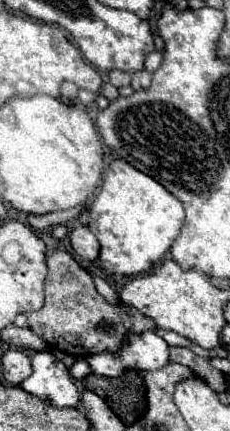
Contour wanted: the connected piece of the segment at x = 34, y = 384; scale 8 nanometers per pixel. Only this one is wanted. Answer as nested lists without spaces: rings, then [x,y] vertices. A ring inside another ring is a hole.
[[[52,352],[32,354],[32,374],[20,384],[32,396],[56,406],[56,408],[76,408],[80,392],[74,384],[70,370]]]

